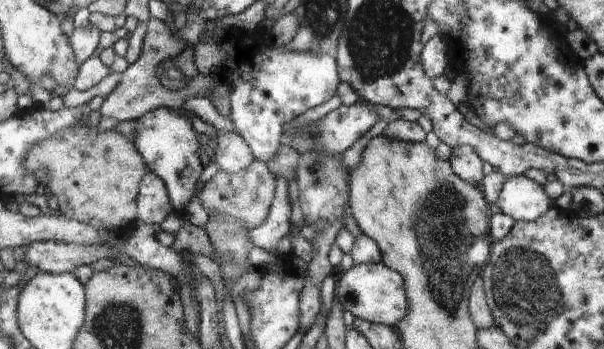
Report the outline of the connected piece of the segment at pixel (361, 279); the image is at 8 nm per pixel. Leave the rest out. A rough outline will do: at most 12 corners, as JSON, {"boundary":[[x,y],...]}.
{"boundary":[[378,264],[336,276],[338,304],[396,328],[409,315],[405,279]]}

